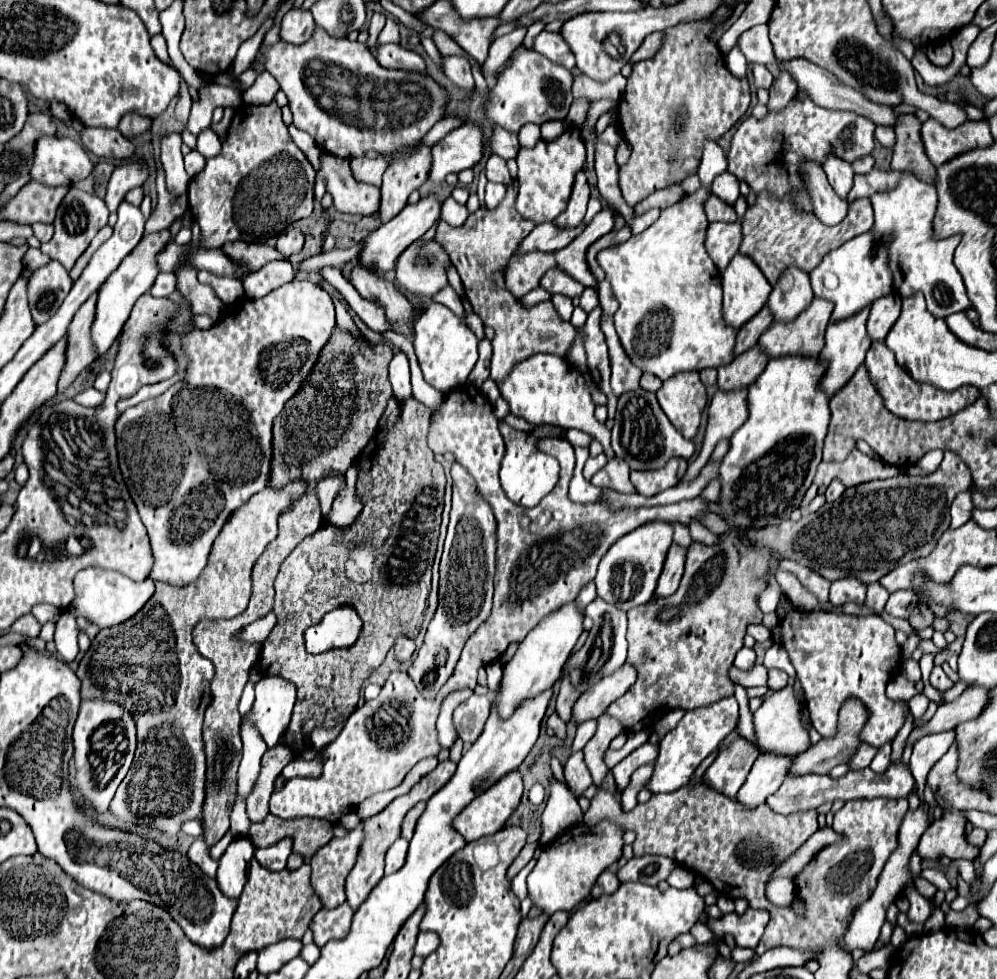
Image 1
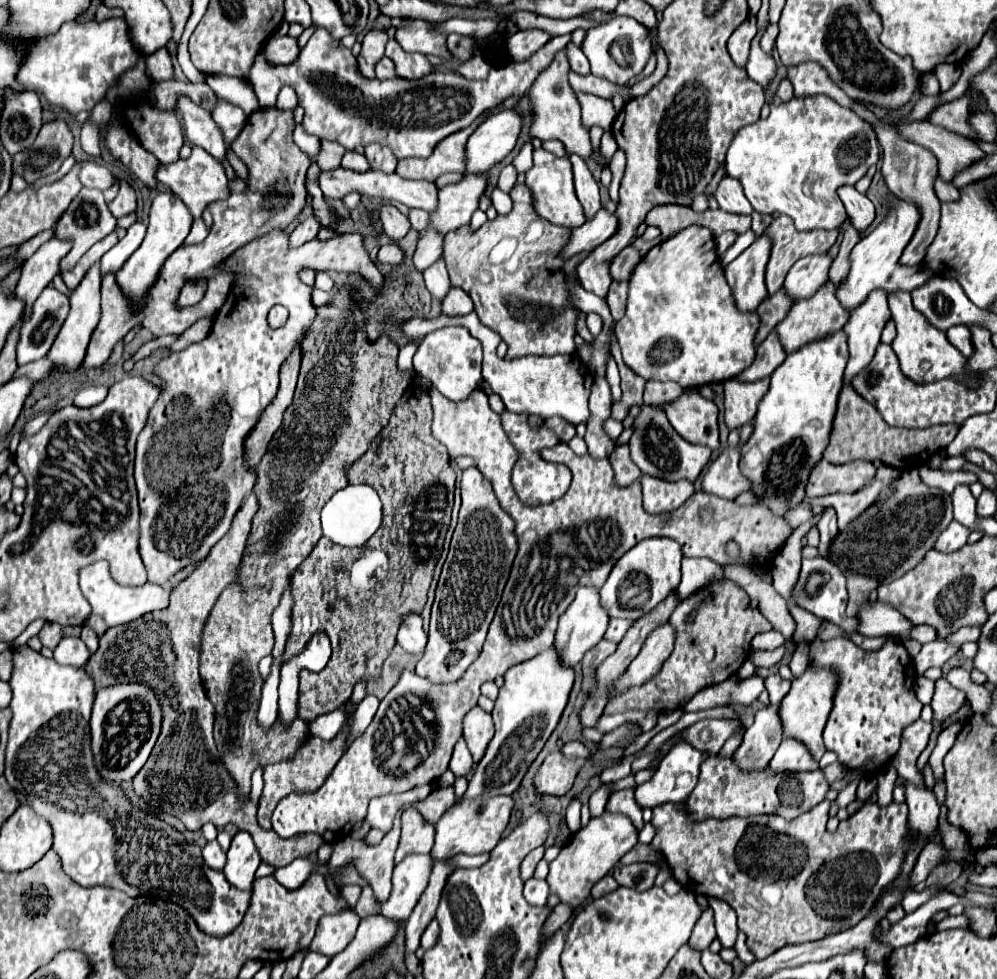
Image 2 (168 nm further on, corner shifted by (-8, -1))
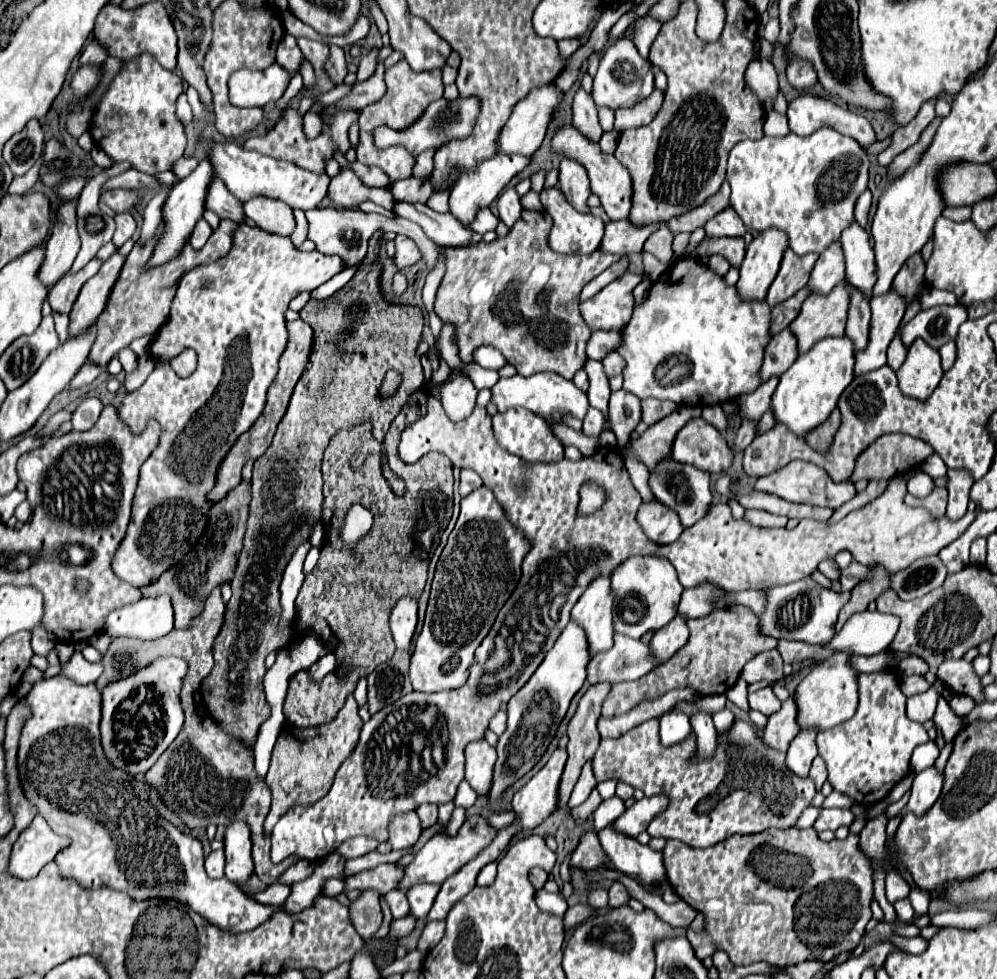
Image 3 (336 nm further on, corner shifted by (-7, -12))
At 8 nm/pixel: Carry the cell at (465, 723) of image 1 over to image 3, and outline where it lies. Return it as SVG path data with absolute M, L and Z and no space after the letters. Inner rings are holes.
M478 739L466 745L466 781L480 795L488 795L492 783L492 769L496 763L496 749Z

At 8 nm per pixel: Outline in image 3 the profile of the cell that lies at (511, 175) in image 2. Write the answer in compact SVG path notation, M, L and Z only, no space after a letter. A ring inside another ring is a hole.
M508 187L508 189L498 197L498 217L500 217L508 227L512 227L512 225L518 221L520 211L522 211L520 197L518 197L518 193L516 193L514 187Z

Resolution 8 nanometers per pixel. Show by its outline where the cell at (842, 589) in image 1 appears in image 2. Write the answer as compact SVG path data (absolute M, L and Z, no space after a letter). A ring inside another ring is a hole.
M803 558L803 566L799 572L799 580L793 588L793 600L795 604L799 604L803 610L811 612L813 616L833 622L837 626L841 626L845 632L853 634L855 632L855 618L847 618L845 616L845 604L847 604L847 586L845 586L845 578L839 574L839 568L827 566L823 570L815 570L815 558Z

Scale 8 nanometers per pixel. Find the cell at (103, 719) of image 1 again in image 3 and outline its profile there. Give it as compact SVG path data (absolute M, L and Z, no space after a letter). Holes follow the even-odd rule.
M162 657L146 667L146 671L138 671L138 675L120 679L118 683L110 683L102 691L100 741L106 759L116 769L130 775L146 773L176 739L184 723L184 713L178 701L184 675L186 661L178 657Z

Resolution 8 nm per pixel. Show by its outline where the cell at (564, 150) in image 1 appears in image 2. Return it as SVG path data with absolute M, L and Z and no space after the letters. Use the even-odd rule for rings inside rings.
M535 150L533 152L533 168L527 172L527 186L533 192L535 200L535 210L541 218L549 220L555 226L565 226L569 230L585 224L585 212L583 206L579 204L573 188L573 172L571 172L571 162L567 156L557 158L547 150Z

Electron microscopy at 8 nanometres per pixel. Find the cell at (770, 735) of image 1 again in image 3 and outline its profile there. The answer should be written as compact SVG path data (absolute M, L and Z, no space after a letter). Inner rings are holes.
M838 651L830 659L818 663L796 687L792 699L798 707L796 721L800 729L816 727L818 731L826 731L854 715L858 705L858 683L856 683L856 671L850 667L848 657L850 657L848 651Z

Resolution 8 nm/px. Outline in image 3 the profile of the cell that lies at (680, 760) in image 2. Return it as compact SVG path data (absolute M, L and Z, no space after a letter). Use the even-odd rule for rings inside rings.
M656 793L650 797L642 797L640 801L636 801L630 809L626 809L626 813L622 817L618 817L616 827L630 835L630 837L638 837L638 833L646 831L646 827L650 825L650 821L662 813L664 807L668 807L670 799L664 793Z

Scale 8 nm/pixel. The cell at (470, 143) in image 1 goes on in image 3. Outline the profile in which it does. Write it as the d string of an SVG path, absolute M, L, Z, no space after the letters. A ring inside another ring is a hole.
M546 85L546 87L540 87L540 89L530 91L530 95L528 95L526 99L522 99L522 101L514 107L508 123L500 129L500 133L498 133L498 143L496 143L496 145L498 145L498 151L496 151L496 153L530 157L530 155L540 147L540 143L542 143L542 139L544 139L544 135L546 135L546 127L548 127L550 115L552 115L552 111L558 107L558 103L560 103L560 91L558 91L556 87Z

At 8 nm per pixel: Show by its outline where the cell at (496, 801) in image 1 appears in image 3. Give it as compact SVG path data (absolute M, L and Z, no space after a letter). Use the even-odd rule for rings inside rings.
M470 815L466 817L466 821L462 823L462 827L458 829L456 835L446 835L446 833L436 833L414 857L412 863L408 863L406 867L406 875L402 879L402 883L398 885L400 889L406 889L414 883L442 883L444 879L448 879L450 875L454 875L456 871L460 871L462 865L470 863L494 837L496 837L498 829L494 829L488 819L484 815Z

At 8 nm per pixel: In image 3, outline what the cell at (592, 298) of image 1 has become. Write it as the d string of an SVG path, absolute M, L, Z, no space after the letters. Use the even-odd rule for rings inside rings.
M594 331L588 341L586 355L600 361L612 349L618 349L618 331Z

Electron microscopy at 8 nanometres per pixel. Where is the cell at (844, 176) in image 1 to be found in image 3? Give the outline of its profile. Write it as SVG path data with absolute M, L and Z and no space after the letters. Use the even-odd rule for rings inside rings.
M854 221L842 231L840 245L842 245L844 257L846 257L846 279L850 283L854 283L854 287L858 287L864 295L870 297L870 287L874 285L874 251L870 247L870 233Z

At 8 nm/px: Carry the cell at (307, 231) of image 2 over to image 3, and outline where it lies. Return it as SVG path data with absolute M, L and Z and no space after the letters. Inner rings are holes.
M294 211L294 217L296 217L296 229L290 235L290 239L292 239L292 243L296 247L300 247L306 241L306 237L308 237L308 221L306 221L302 211Z

